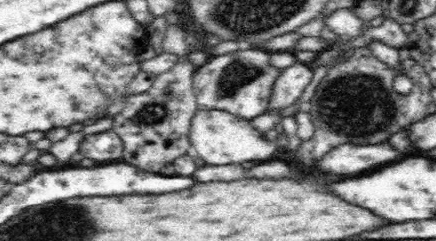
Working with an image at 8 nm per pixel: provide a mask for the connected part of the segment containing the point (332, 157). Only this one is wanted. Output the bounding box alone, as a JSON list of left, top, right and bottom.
[320,143,400,173]

